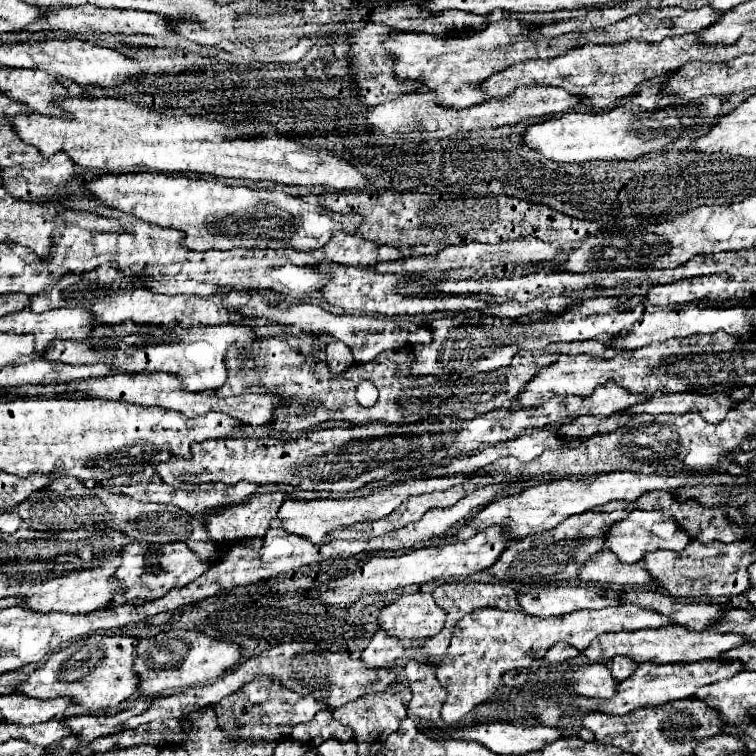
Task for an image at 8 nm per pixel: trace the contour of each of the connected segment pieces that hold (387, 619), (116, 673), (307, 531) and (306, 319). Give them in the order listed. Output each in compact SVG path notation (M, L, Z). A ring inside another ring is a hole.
M412 593L384 607L378 623L388 635L400 639L434 637L446 621L446 611L440 609L432 593Z
M90 635L78 639L66 649L50 655L48 661L18 687L18 691L38 699L72 697L74 703L80 703L88 711L118 707L126 699L140 697L140 675L132 671L136 645L138 639L132 635Z
M410 479L404 481L400 485L392 485L380 491L374 491L368 497L354 497L354 499L286 499L276 515L276 523L290 533L302 535L306 539L310 539L312 543L320 545L324 543L324 539L328 537L330 531L334 529L342 529L342 527L350 527L354 523L362 523L362 521L378 521L382 517L386 517L388 513L392 513L406 497L410 495L422 495L422 485L418 485L418 481L422 479Z
M254 295L246 307L240 307L244 315L258 315L258 317L270 317L272 321L282 321L288 325L296 325L304 333L316 333L316 335L332 335L334 339L340 339L346 343L354 355L356 363L368 363L382 351L396 351L414 345L430 345L432 343L432 329L424 325L416 325L403 318L376 319L372 315L332 315L324 311L322 307L310 305L310 303L298 303L294 307L282 309L272 307L266 303L266 299Z

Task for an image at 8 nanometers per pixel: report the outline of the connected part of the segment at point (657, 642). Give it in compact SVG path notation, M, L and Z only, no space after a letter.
M666 625L658 631L634 631L634 633L616 633L616 635L600 635L590 643L584 655L590 661L608 661L616 655L628 655L638 663L652 661L652 663L676 663L676 661L702 661L702 659L718 659L722 653L746 643L746 635L738 633L720 633L714 627L704 631L692 631L680 625Z

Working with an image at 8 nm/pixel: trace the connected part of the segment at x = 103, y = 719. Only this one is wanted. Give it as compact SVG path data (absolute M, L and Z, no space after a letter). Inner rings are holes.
M82 715L82 717L68 717L66 725L82 737L82 741L96 739L106 733L120 733L122 721L114 715Z

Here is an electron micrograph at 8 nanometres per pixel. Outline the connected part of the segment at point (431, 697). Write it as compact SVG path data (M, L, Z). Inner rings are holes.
M410 659L404 665L408 685L412 689L412 701L408 705L408 717L424 721L430 727L440 721L440 709L444 705L446 689L436 679L436 665L428 661Z

